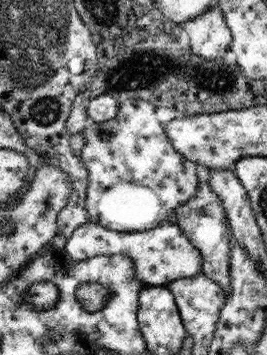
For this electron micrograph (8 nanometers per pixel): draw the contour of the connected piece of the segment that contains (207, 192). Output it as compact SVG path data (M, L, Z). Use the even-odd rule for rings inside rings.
M200 182L198 194L176 209L176 221L195 247L202 252L204 263L201 273L223 287L226 299L231 293L231 226L226 208L208 182Z

